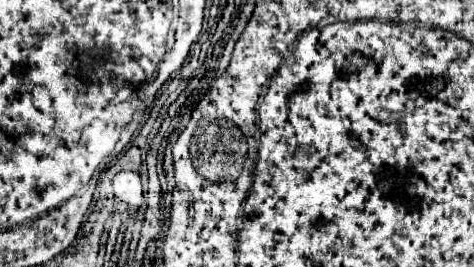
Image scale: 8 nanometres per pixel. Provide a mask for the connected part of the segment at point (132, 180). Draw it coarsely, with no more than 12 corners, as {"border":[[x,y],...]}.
{"border":[[135,171],[113,177],[115,197],[133,209],[143,203],[141,177]]}

